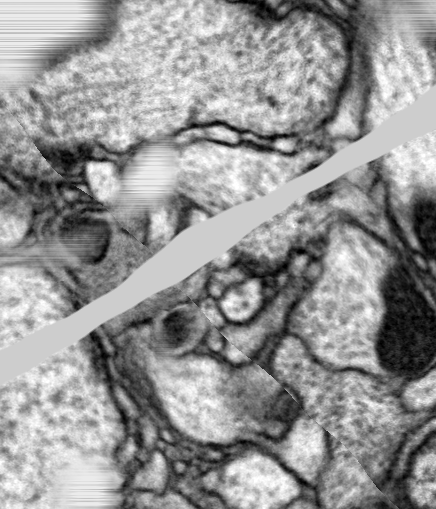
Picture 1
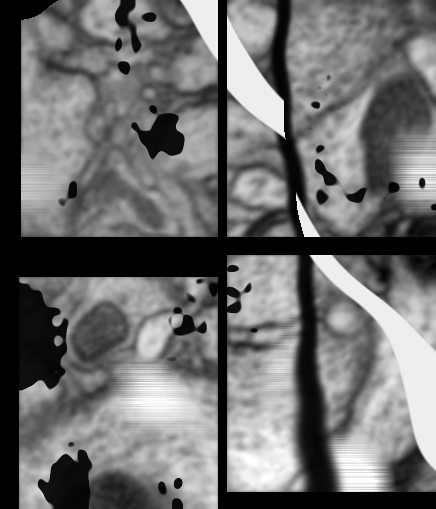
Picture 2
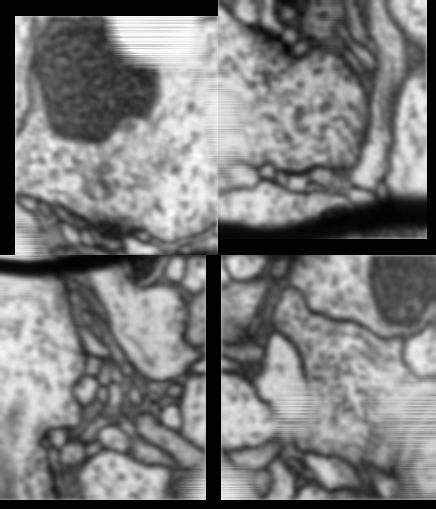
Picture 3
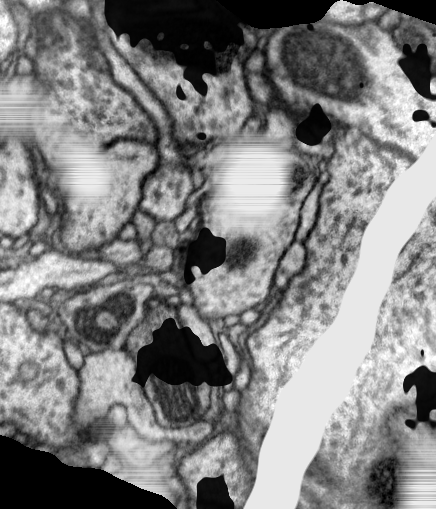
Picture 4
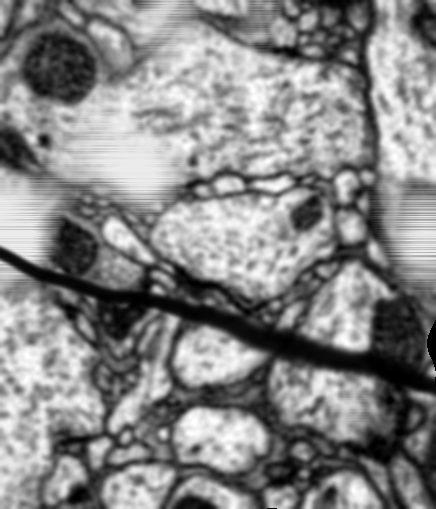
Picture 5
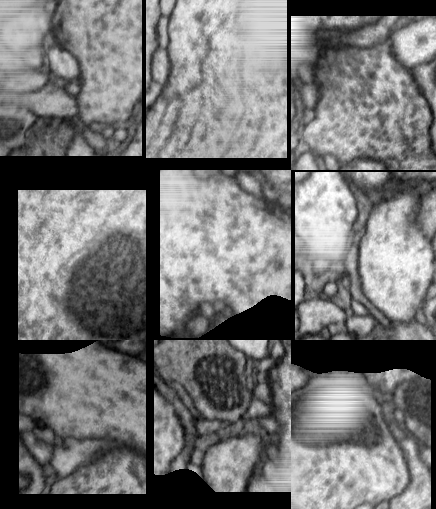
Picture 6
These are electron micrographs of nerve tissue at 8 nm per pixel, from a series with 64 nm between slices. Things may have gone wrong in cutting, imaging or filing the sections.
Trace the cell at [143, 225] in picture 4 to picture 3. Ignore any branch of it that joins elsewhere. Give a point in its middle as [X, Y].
[198, 274]

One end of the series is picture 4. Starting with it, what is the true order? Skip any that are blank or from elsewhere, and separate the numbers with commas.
4, 5, 2, 6, 1, 3

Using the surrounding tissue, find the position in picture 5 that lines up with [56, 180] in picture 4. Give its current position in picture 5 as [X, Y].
[239, 390]

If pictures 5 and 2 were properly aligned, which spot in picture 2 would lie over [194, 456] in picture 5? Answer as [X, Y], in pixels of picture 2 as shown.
[186, 45]

